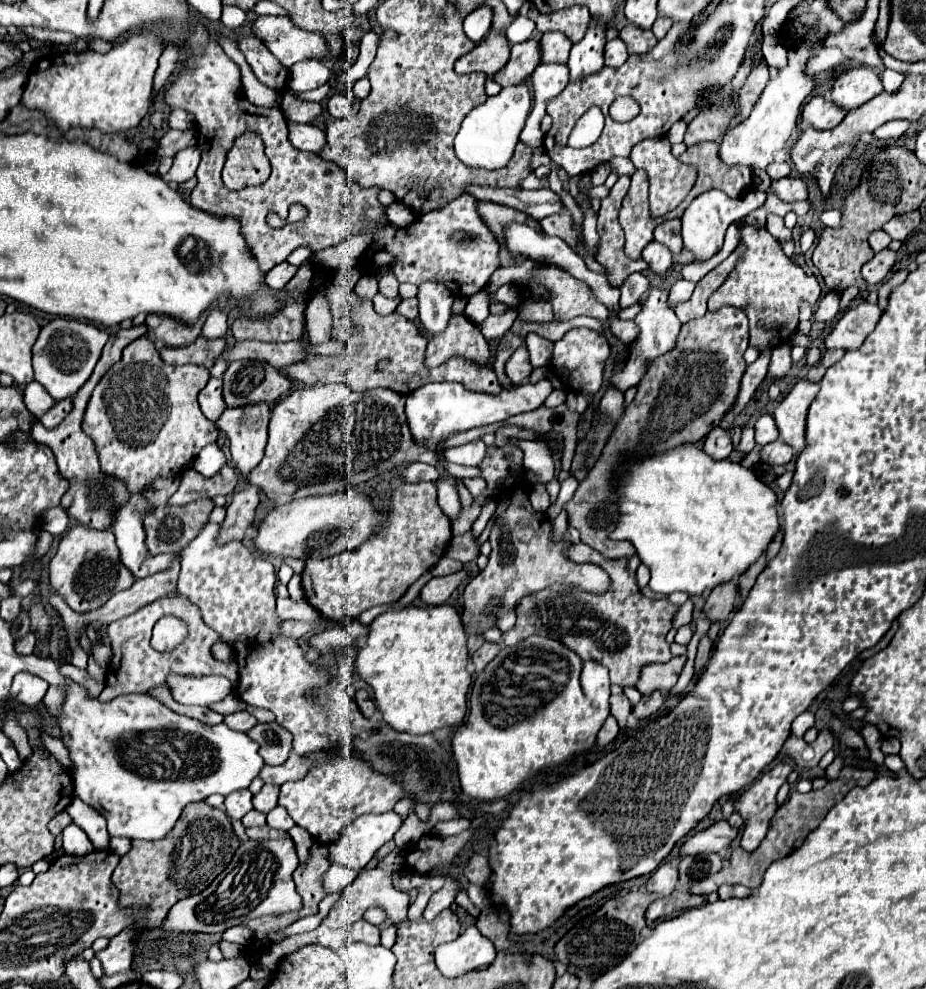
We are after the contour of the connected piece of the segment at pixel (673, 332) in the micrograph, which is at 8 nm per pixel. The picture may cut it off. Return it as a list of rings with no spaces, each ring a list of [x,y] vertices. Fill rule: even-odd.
[[[650,289],[650,291],[648,291],[648,295],[646,295],[646,299],[644,299],[644,303],[642,303],[642,309],[640,309],[640,313],[636,315],[634,321],[636,321],[636,325],[640,327],[640,335],[638,335],[638,339],[632,343],[632,349],[634,349],[634,351],[630,351],[630,361],[628,361],[620,371],[612,373],[610,379],[608,379],[608,387],[618,389],[620,393],[626,393],[630,387],[634,387],[634,385],[642,379],[642,375],[644,375],[648,363],[650,363],[654,357],[658,357],[658,355],[662,355],[662,353],[668,353],[668,351],[674,347],[676,337],[678,337],[680,327],[682,327],[680,321],[678,321],[678,317],[676,317],[676,313],[674,313],[674,311],[670,309],[670,305],[668,305],[668,293],[662,291],[662,289]]]

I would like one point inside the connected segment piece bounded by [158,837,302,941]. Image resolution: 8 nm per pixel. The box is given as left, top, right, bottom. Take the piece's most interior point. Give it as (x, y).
(258, 881)

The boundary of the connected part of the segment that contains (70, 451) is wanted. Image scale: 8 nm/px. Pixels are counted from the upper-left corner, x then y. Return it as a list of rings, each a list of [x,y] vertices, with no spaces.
[[[134,325],[134,327],[130,327],[130,329],[120,329],[118,333],[110,335],[108,345],[104,347],[102,357],[100,357],[94,373],[92,373],[90,379],[86,381],[86,385],[80,389],[80,393],[76,393],[76,397],[74,397],[74,409],[72,409],[72,413],[70,413],[56,429],[45,429],[42,424],[39,424],[38,420],[32,424],[32,438],[34,441],[38,441],[38,443],[48,445],[48,447],[54,451],[56,461],[58,461],[58,471],[60,471],[60,475],[70,481],[70,489],[68,489],[66,495],[62,497],[60,505],[62,505],[62,503],[68,503],[68,505],[74,505],[74,507],[76,507],[76,501],[84,501],[84,523],[82,523],[82,525],[88,525],[88,527],[98,529],[98,531],[110,529],[110,513],[114,513],[112,509],[116,509],[118,505],[126,505],[126,501],[130,501],[132,493],[126,489],[126,485],[122,485],[122,481],[118,481],[116,477],[108,477],[106,473],[102,473],[96,445],[94,445],[94,441],[90,441],[90,437],[82,431],[80,423],[82,423],[82,417],[84,417],[84,409],[86,409],[86,405],[88,405],[88,397],[90,397],[90,393],[94,391],[94,387],[96,387],[96,383],[100,381],[100,377],[122,357],[122,349],[124,349],[124,347],[126,347],[128,343],[132,343],[134,339],[142,337],[144,333],[146,333],[146,325]]]

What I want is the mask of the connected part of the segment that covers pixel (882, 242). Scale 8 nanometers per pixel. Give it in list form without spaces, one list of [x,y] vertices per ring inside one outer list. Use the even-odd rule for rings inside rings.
[[[880,229],[880,231],[870,233],[870,237],[868,237],[868,243],[870,243],[870,247],[872,247],[872,251],[874,251],[874,253],[878,253],[878,251],[886,249],[890,241],[892,241],[892,239],[890,239],[886,233],[882,233],[882,229]]]

